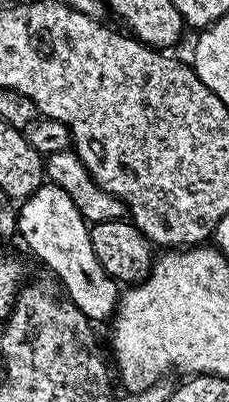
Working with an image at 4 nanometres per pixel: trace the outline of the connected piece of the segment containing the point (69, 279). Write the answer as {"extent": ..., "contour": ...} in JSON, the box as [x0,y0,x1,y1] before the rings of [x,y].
{"extent":[18,183,121,321],"contour":[[[45,183],[34,195],[24,198],[18,209],[18,233],[24,236],[33,255],[53,273],[51,276],[60,277],[59,284],[63,292],[89,321],[108,321],[115,314],[120,302],[121,286],[102,267],[102,263],[98,263],[89,222],[85,221],[78,207],[74,207],[74,199],[70,199],[66,191]]]}

